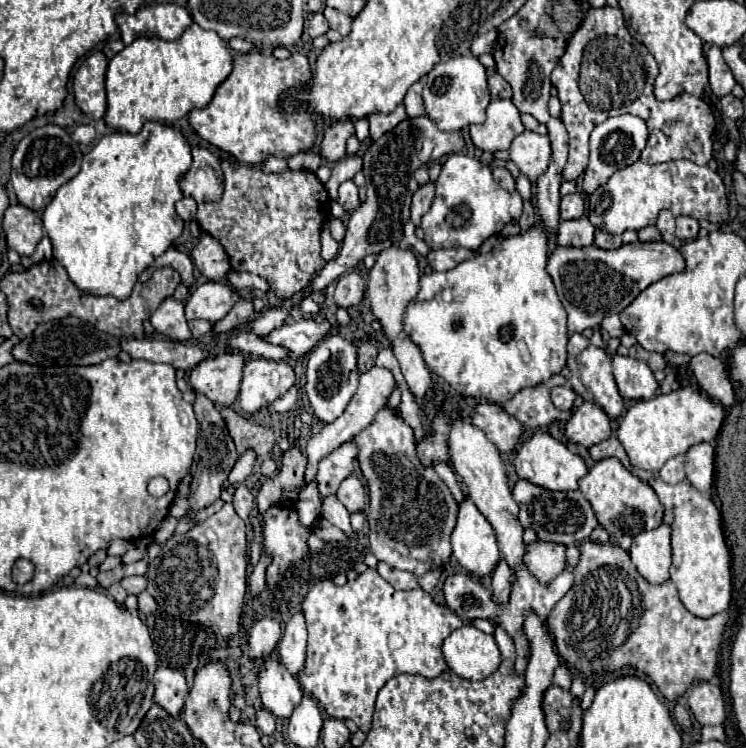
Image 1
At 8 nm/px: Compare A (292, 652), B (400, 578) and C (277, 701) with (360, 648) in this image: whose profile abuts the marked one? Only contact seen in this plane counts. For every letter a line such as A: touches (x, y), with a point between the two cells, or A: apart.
A: touches (306, 638)
B: touches (391, 584)
C: touches (299, 685)

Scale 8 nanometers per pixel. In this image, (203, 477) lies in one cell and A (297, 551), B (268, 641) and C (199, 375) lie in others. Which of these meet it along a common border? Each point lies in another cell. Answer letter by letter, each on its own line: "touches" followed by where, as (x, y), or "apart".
A: apart
B: apart
C: touches (208, 398)

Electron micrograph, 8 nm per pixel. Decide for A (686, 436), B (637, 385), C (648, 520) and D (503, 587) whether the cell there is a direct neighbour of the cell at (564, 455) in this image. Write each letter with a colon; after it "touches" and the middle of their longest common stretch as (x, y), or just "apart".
A: apart
B: apart
C: touches (580, 478)
D: apart

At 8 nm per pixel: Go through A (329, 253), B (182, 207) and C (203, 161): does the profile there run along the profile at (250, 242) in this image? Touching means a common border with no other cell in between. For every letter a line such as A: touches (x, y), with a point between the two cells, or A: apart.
A: touches (320, 242)
B: touches (196, 211)
C: touches (222, 185)

